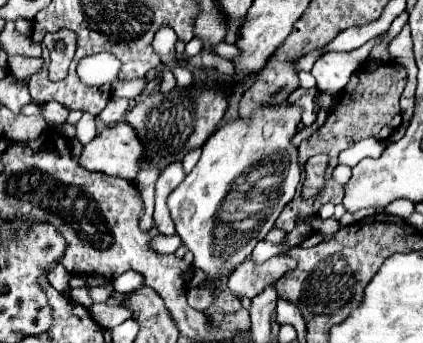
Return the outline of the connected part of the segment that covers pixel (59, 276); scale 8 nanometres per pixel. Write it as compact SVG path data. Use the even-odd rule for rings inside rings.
M57 264L48 275L49 283L60 293L70 288L71 274L69 274L62 264Z

